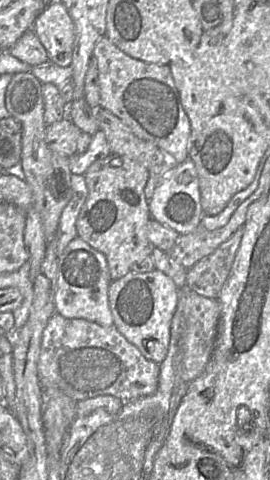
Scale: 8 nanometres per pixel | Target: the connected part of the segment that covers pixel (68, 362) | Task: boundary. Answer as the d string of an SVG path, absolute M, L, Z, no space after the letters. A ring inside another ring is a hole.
M58 313L51 316L43 331L37 368L42 389L57 389L76 402L101 395L111 395L123 402L130 402L151 395L158 387L160 373L159 364L145 358L114 325L103 327L93 321L67 318Z

